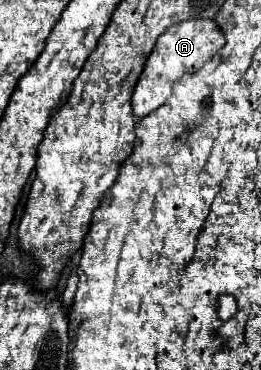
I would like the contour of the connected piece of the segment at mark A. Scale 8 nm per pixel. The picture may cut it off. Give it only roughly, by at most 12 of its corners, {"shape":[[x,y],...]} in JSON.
{"shape":[[213,19],[169,27],[145,61],[133,113],[161,107],[173,85],[225,45]]}

